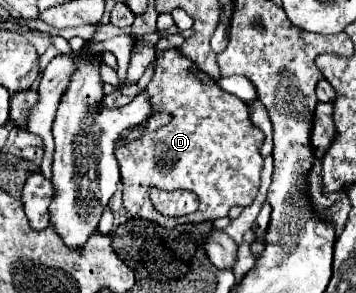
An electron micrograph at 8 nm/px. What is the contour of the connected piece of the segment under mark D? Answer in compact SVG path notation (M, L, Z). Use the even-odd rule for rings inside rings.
M178 49L156 51L154 61L156 67L146 85L146 93L152 101L152 113L168 113L170 123L156 131L144 131L146 121L142 121L120 135L116 159L120 163L124 185L124 209L134 219L148 219L156 225L176 227L226 217L234 205L250 205L260 187L260 171L264 165L260 145L264 143L264 133L252 125L248 105L222 91L216 81L202 73ZM166 175L168 191L188 189L198 195L200 207L196 213L172 219L154 209L148 189L164 187Z

